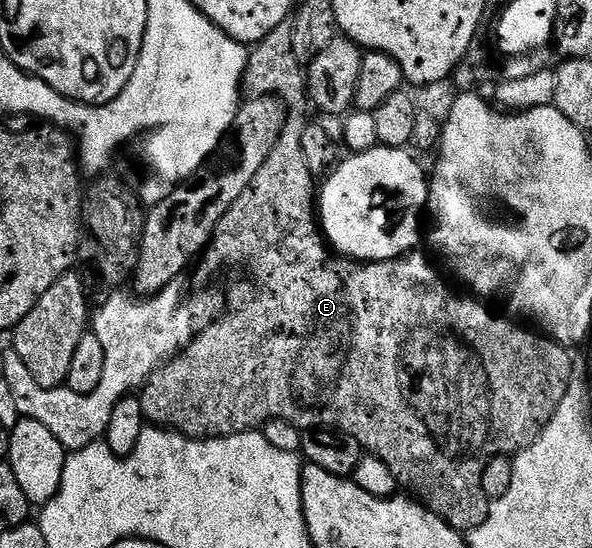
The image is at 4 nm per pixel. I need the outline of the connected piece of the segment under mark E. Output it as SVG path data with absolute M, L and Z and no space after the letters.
M292 21L282 22L248 51L243 86L253 96L271 94L280 98L285 103L289 115L286 117L277 146L271 152L271 156L267 156L267 164L263 164L263 168L255 172L255 180L251 180L251 184L243 188L243 196L239 196L239 200L235 200L235 204L227 208L223 220L219 220L213 233L213 241L204 251L203 263L205 262L209 270L245 265L249 269L249 278L253 281L253 286L245 286L242 290L235 291L233 299L230 302L228 299L227 302L227 306L230 306L229 314L222 313L210 322L176 358L170 358L146 380L139 391L141 411L145 414L146 423L198 440L229 438L233 434L253 432L264 427L270 418L287 420L287 424L295 424L302 432L318 428L343 430L346 434L355 436L355 440L359 440L362 451L376 454L379 460L383 460L383 464L387 464L387 468L391 468L391 472L395 472L398 487L405 489L406 486L410 495L416 496L421 505L428 510L434 510L444 522L462 532L471 532L479 528L487 520L491 505L491 500L483 492L483 468L487 468L487 464L495 456L513 456L526 450L541 435L551 416L555 416L559 400L567 396L569 381L575 376L573 358L569 355L572 353L544 333L512 317L504 318L503 315L488 310L485 307L488 305L482 299L476 296L464 298L463 295L449 290L448 284L441 279L440 272L421 255L421 252L410 252L386 262L359 262L344 256L329 258L330 247L315 217L315 175L309 171L301 151L303 132L307 125L307 119L301 115L305 106L307 107L307 74L302 62L295 56Z

